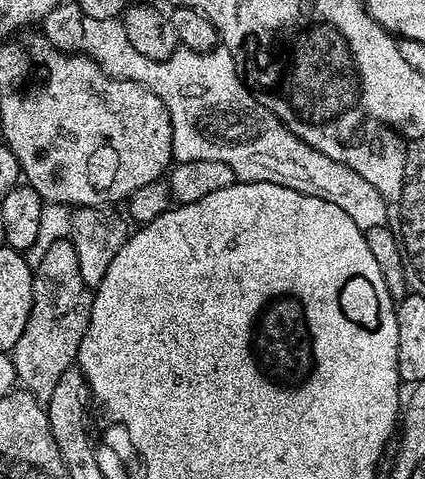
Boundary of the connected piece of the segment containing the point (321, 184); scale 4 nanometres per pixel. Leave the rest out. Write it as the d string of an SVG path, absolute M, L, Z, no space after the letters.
M85 18L83 25L82 51L101 71L117 79L136 81L164 101L172 121L172 153L177 162L224 161L239 180L284 185L332 201L363 229L387 226L384 197L380 197L378 190L368 185L360 173L352 173L348 165L340 165L340 161L332 161L300 141L264 105L257 103L242 82L232 53L225 47L193 51L179 46L164 61L152 61L132 49L121 18L108 21Z

